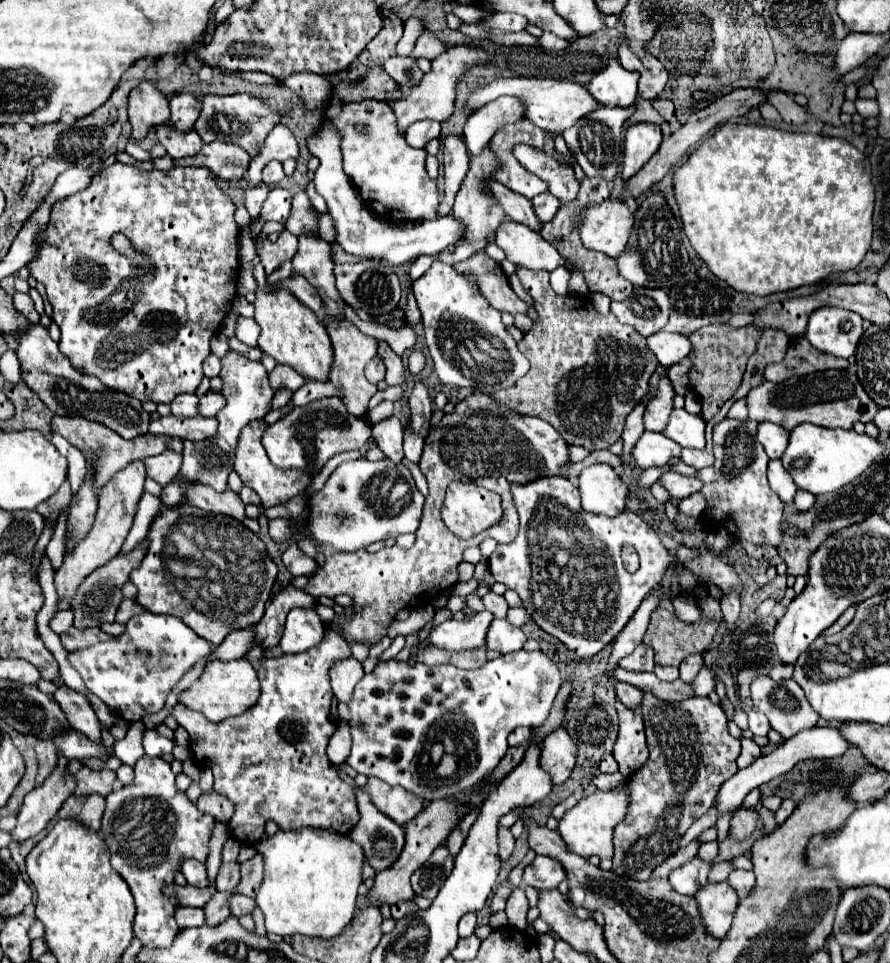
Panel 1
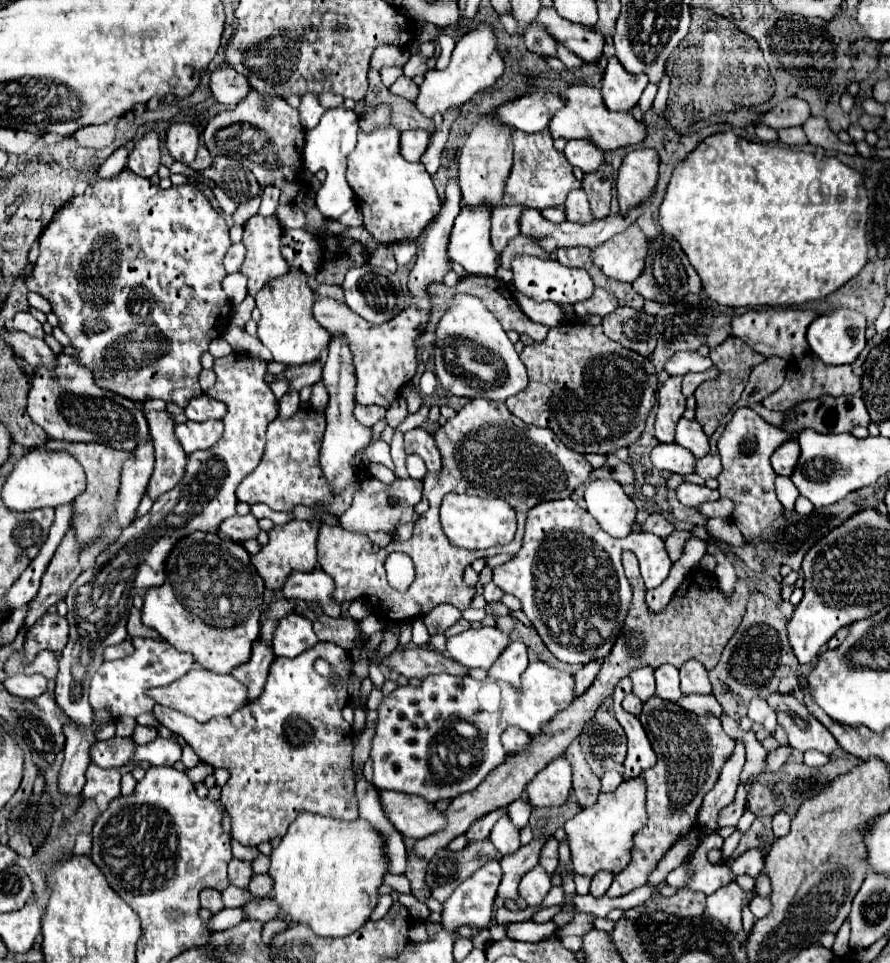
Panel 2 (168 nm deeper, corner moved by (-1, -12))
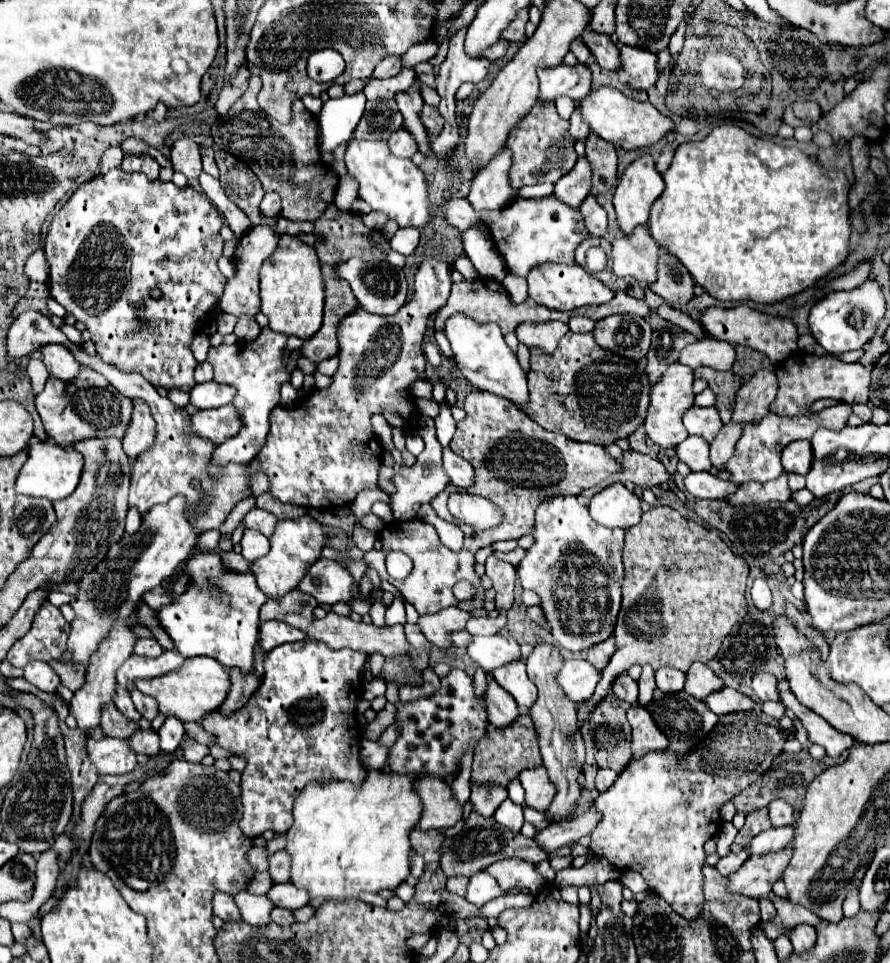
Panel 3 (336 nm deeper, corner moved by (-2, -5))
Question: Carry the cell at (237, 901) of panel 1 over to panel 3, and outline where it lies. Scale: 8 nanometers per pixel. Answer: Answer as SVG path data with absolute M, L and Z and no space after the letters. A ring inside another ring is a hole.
M277 883L267 897L271 897L271 901L275 901L277 907L285 907L285 909L301 909L303 905L309 903L309 893L305 889L297 889L293 883Z

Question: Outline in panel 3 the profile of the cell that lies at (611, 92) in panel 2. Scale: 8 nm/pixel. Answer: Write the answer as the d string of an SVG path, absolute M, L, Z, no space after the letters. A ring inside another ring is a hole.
M617 43L621 51L621 69L627 73L627 83L633 89L649 89L657 83L659 69L657 69L657 55L641 49L641 47L631 47L625 43Z

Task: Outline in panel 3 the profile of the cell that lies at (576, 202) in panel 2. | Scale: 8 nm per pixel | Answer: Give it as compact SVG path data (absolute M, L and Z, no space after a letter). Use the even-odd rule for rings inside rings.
M589 195L587 201L583 201L583 205L579 209L581 209L583 217L585 217L585 225L587 225L589 233L593 237L603 237L607 233L607 213L597 203L597 199L593 195Z

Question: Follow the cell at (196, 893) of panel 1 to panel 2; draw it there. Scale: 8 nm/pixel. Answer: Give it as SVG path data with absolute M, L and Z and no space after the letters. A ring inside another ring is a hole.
M228 886L224 892L222 892L222 902L226 908L240 908L244 904L248 904L250 900L254 900L246 890L240 890L240 888L234 888L234 886Z

